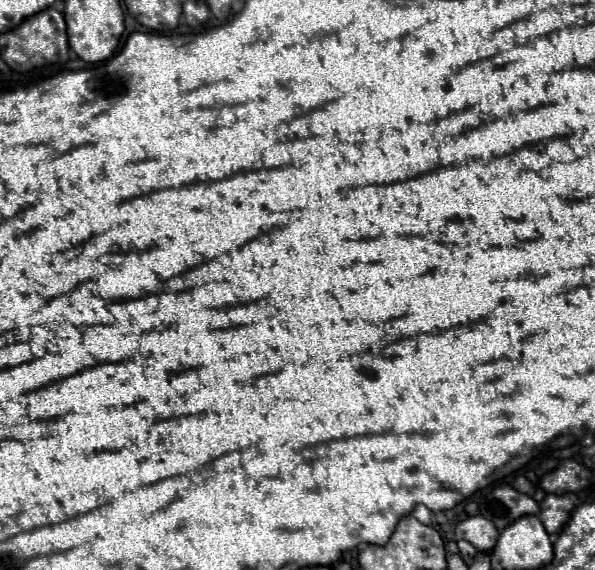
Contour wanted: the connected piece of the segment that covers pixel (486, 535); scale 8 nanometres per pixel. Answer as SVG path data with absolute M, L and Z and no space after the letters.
M483 516L467 518L467 520L459 522L455 528L455 538L467 540L479 552L489 552L493 548L493 544L497 542L497 536L499 536L499 532L497 532L495 524Z

